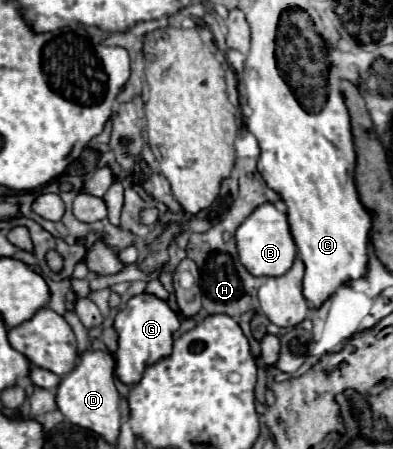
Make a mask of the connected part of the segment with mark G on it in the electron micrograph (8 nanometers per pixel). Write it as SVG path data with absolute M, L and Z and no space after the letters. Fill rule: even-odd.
M149 293L131 297L125 309L121 309L115 317L115 331L119 335L119 349L114 353L117 359L115 375L127 385L139 383L149 365L171 355L173 333L177 329L179 329L179 315L167 305L167 301Z

